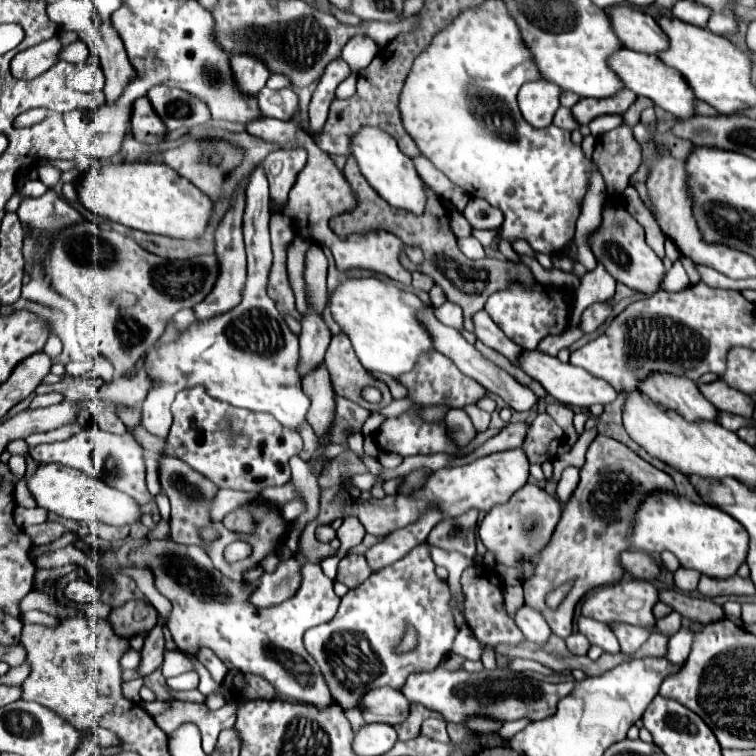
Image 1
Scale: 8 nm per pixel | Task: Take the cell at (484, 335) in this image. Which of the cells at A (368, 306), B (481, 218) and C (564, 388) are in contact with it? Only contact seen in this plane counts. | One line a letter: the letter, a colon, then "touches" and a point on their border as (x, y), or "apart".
A: apart
B: apart
C: touches (519, 358)

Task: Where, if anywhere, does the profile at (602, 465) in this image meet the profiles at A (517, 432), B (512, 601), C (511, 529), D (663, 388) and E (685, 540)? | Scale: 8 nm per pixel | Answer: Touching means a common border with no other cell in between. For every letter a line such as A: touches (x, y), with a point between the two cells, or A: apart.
A: apart
B: touches (523, 593)
C: touches (544, 546)
D: apart
E: touches (639, 505)

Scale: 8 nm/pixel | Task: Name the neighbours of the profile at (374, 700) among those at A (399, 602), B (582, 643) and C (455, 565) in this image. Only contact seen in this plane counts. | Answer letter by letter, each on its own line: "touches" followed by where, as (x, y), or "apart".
A: touches (376, 688)
B: apart
C: apart

